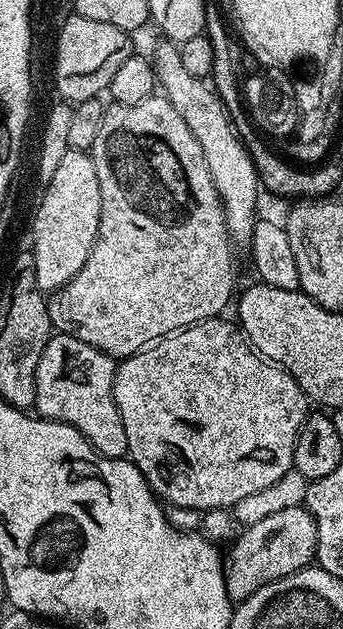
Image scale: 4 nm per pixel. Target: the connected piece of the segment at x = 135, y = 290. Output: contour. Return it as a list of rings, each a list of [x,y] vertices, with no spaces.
[[[163,95],[148,97],[143,99],[143,103],[134,105],[110,104],[103,115],[103,124],[99,127],[99,135],[93,144],[91,156],[95,163],[95,175],[99,175],[101,196],[99,231],[91,247],[91,255],[87,255],[87,263],[83,263],[80,271],[62,289],[54,289],[48,294],[50,326],[58,333],[66,333],[103,351],[109,357],[124,359],[177,332],[178,329],[185,329],[200,321],[209,321],[212,317],[222,316],[226,312],[224,309],[228,305],[230,308],[235,297],[235,292],[233,293],[233,284],[237,281],[237,269],[233,266],[235,249],[229,240],[221,196],[215,191],[211,171],[207,171],[207,159],[203,159],[203,147],[199,147],[195,135],[191,135],[191,127],[183,123],[179,111],[175,111],[175,107],[171,107],[171,103]]]

